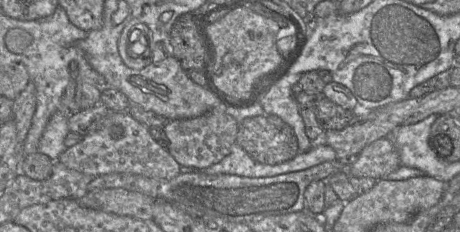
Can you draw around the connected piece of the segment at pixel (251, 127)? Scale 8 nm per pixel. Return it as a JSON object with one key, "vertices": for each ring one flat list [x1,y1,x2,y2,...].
{"vertices":[[273,115,245,118,238,126,236,143,257,162,277,165,299,154,293,129]]}

